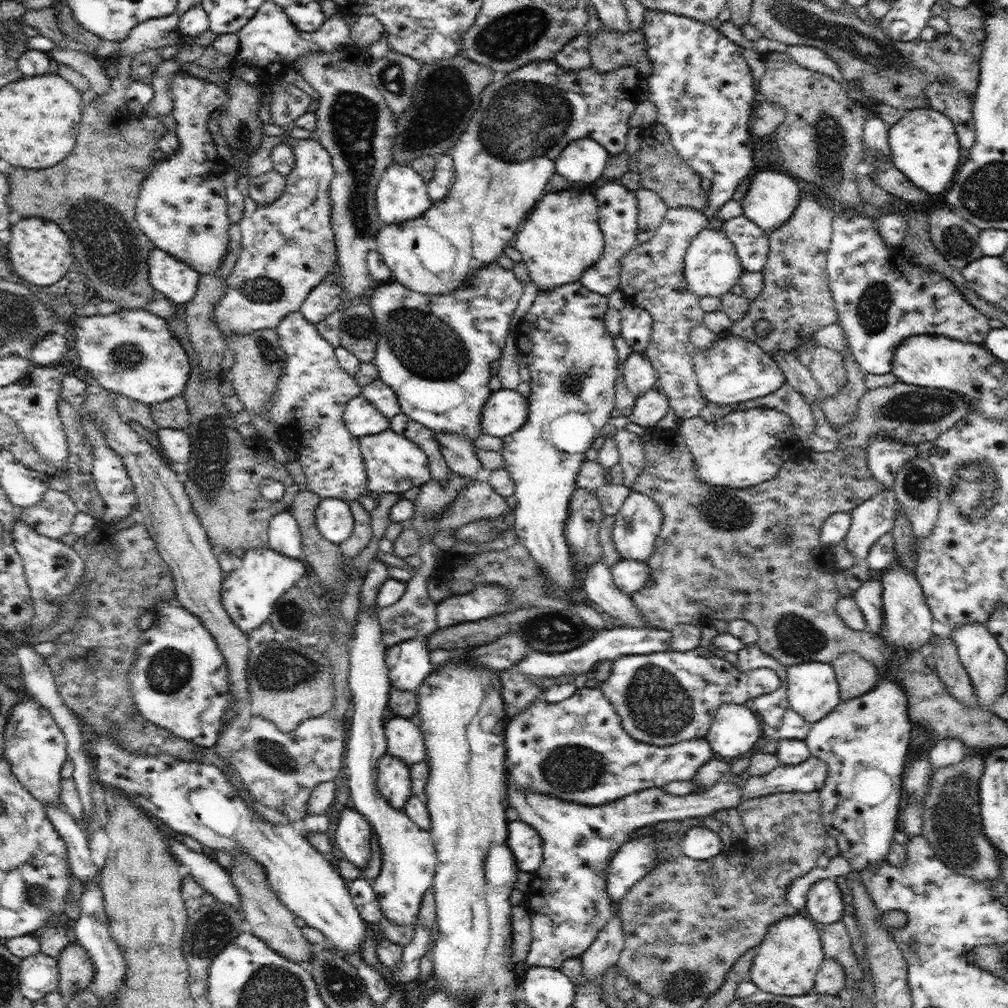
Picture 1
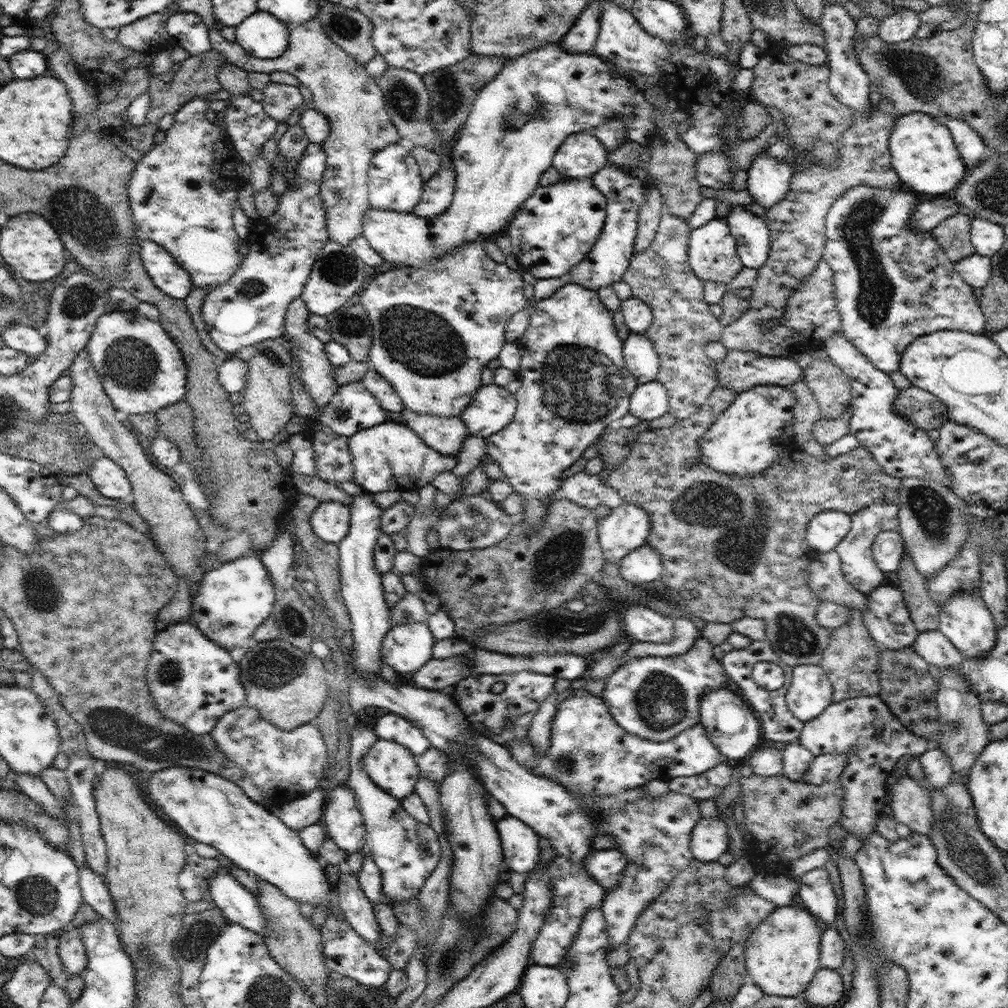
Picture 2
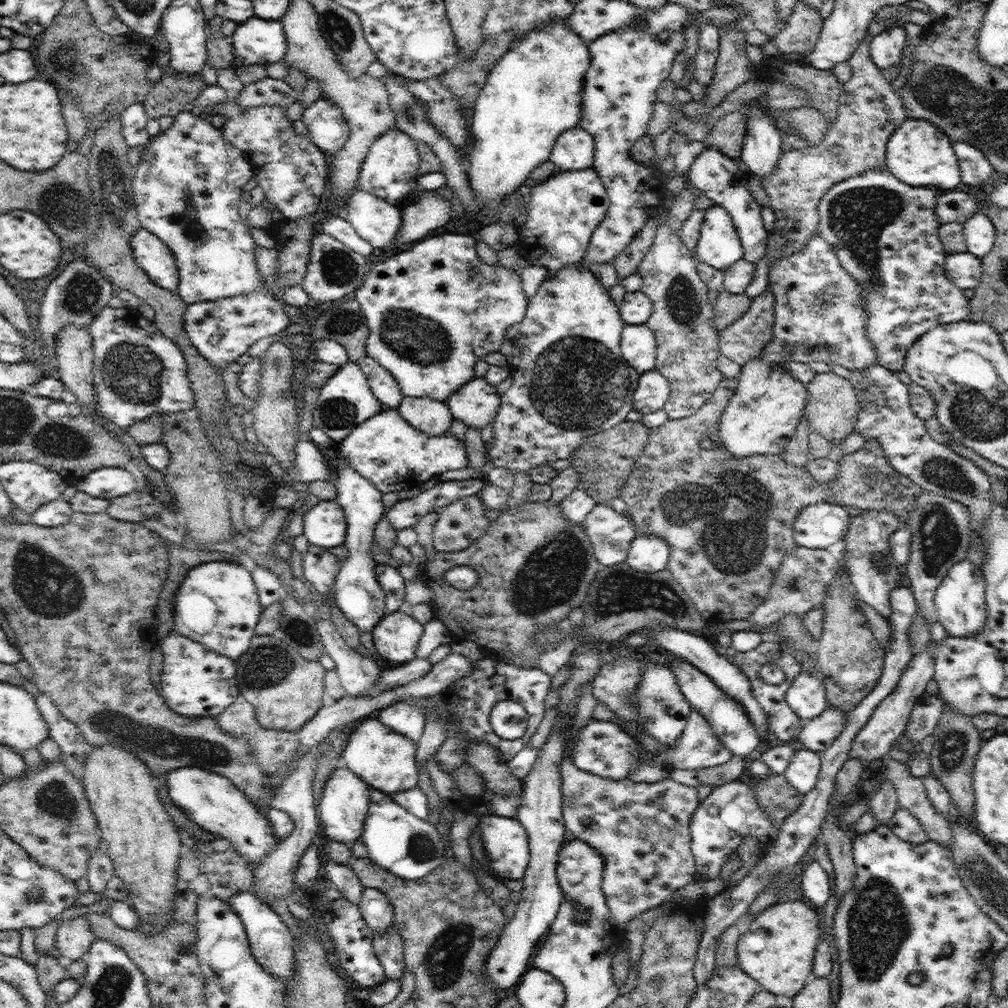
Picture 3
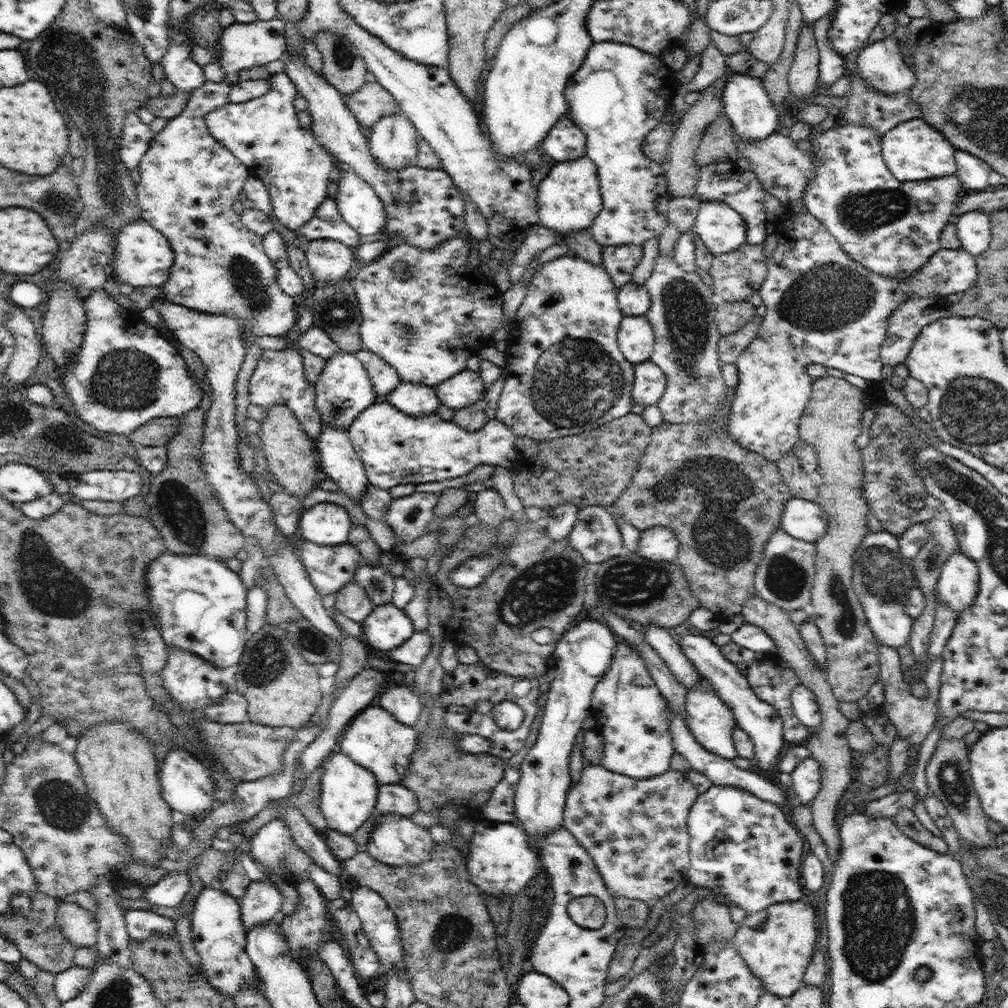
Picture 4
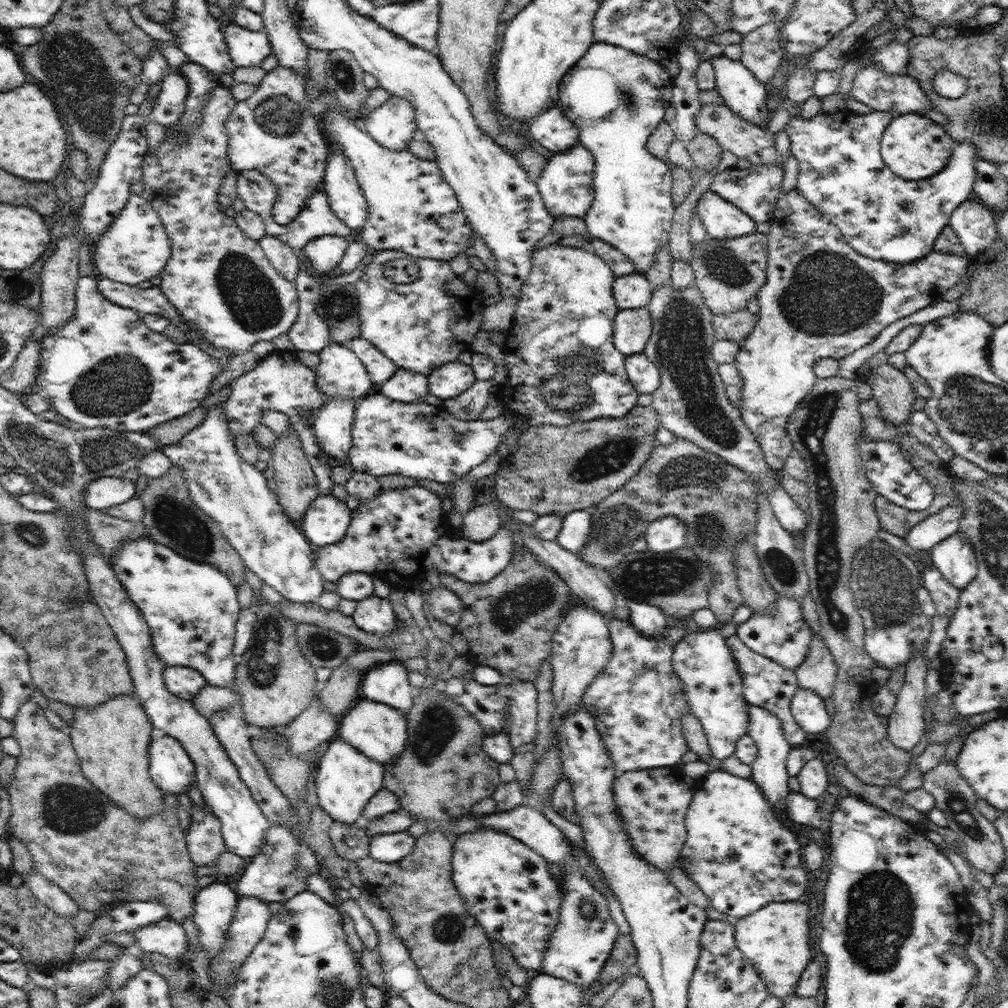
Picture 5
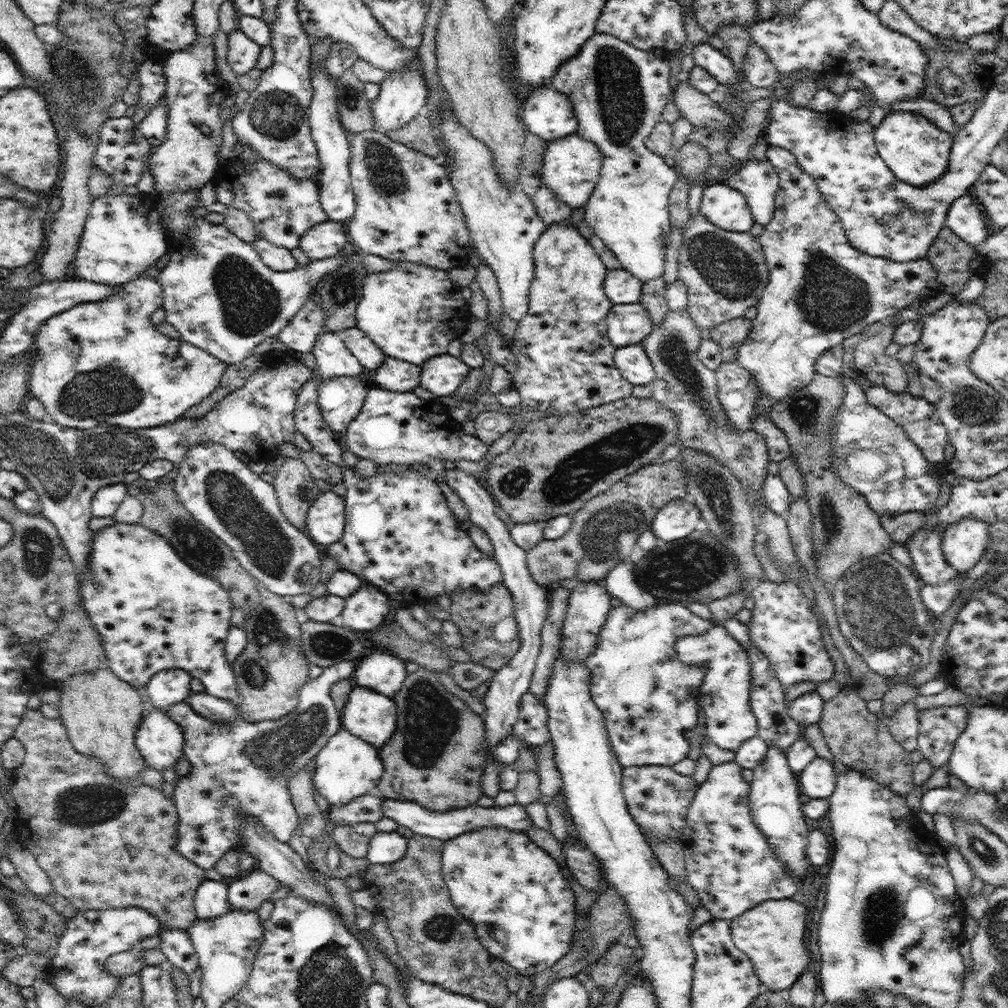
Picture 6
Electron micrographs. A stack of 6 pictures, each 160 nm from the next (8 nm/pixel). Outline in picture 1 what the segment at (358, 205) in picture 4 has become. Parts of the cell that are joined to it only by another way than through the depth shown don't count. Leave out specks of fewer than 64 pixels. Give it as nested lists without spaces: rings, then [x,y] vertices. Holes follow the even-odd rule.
[[[533,60],[508,73],[495,71],[492,82],[486,85],[481,94],[481,103],[478,110],[474,112],[466,130],[462,133],[462,136],[459,136],[459,139],[449,151],[450,155],[453,156],[455,181],[448,194],[442,200],[433,202],[432,206],[422,216],[404,222],[397,222],[396,224],[384,224],[378,231],[376,250],[381,254],[382,260],[389,266],[392,280],[398,281],[400,284],[404,284],[406,288],[422,294],[449,294],[449,292],[457,290],[467,280],[470,280],[471,276],[474,276],[479,268],[491,262],[496,262],[496,259],[505,252],[505,248],[512,245],[515,234],[520,230],[521,223],[542,196],[545,195],[545,186],[551,176],[556,173],[555,162],[557,156],[561,155],[567,143],[582,138],[591,138],[598,141],[611,154],[623,152],[626,146],[626,134],[628,134],[632,111],[641,98],[638,80],[639,72],[633,66],[626,65],[622,70],[616,69],[610,72],[600,72],[593,65],[588,68],[569,70],[562,68],[555,60]]]

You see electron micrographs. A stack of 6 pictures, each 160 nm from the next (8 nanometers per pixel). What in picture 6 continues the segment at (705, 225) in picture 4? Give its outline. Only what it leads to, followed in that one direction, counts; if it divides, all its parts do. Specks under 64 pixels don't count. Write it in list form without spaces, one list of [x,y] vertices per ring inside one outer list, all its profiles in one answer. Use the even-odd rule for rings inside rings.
[[[723,180],[703,190],[701,213],[716,226],[747,233],[755,220],[744,195]]]

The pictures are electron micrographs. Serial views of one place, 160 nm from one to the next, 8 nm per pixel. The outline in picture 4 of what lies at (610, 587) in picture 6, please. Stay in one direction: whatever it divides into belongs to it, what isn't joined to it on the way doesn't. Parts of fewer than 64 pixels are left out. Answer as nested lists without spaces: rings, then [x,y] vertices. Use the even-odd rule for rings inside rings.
[[[655,624],[644,625],[646,642],[649,642],[656,652],[664,659],[670,670],[687,688],[695,688],[699,684],[699,672],[692,661],[683,653],[679,641],[668,633],[666,628]]]

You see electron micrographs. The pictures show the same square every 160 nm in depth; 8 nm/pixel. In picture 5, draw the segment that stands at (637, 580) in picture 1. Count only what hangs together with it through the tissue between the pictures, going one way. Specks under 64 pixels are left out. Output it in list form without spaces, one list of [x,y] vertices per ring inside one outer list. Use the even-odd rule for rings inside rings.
[[[663,516],[648,525],[645,532],[647,548],[654,552],[670,552],[686,542],[686,525],[675,516]]]

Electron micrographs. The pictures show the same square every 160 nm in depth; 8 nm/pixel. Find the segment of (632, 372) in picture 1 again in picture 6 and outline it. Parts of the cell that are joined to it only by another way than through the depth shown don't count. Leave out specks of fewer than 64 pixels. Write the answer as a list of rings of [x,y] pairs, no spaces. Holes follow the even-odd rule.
[[[639,302],[613,304],[606,318],[607,336],[616,348],[642,344],[652,333],[652,320]]]

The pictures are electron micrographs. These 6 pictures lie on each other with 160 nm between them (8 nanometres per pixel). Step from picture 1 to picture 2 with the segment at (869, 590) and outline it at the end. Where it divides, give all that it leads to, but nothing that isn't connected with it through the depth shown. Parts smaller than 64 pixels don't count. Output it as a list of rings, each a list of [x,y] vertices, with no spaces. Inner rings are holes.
[[[880,585],[872,591],[863,614],[872,640],[879,648],[893,651],[912,646],[919,635],[898,586]]]

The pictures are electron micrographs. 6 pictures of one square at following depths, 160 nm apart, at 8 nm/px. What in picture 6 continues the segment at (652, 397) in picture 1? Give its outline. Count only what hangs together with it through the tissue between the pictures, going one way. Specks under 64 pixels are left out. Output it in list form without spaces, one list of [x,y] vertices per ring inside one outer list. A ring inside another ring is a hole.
[[[637,343],[616,348],[614,364],[625,380],[632,385],[648,385],[654,381],[655,371],[643,344]]]

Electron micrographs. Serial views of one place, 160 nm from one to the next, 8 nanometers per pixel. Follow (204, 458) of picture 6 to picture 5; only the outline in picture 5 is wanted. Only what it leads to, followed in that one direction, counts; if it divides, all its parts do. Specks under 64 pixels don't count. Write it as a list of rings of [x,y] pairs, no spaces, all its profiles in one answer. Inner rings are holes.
[[[222,404],[210,407],[200,426],[180,442],[165,445],[161,452],[172,465],[182,468],[194,504],[218,522],[246,567],[288,601],[314,603],[324,592],[324,580],[316,568],[309,540],[285,514],[262,472],[241,458]]]

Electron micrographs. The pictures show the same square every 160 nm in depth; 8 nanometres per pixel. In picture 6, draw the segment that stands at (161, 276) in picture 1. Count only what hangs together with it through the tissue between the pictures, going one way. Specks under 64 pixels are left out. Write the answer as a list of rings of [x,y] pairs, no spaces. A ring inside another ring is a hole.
[[[151,193],[106,194],[95,198],[80,237],[77,255],[71,262],[71,279],[111,285],[136,280],[137,276],[169,252],[167,235],[159,214],[160,202]]]

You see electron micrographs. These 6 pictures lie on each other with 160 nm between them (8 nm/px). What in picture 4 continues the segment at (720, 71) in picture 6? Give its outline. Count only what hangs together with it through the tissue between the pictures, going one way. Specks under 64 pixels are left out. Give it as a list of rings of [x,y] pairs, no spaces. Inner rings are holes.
[[[730,68],[727,71],[726,86],[723,88],[722,115],[732,122],[733,130],[741,140],[766,140],[778,126],[779,112],[768,96],[760,77],[752,77]]]

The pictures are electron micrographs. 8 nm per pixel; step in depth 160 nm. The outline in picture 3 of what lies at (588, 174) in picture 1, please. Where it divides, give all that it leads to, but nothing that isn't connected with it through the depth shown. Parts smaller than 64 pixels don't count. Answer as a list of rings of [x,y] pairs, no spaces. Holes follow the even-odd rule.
[[[582,127],[569,128],[557,138],[549,156],[559,171],[584,170],[593,166],[595,142]]]

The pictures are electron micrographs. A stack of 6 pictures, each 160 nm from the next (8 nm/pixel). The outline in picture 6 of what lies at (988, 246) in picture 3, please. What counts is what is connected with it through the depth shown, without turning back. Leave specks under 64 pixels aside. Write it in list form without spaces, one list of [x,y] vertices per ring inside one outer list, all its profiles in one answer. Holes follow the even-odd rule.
[[[968,193],[952,203],[945,225],[956,236],[976,248],[989,237],[985,216]]]

